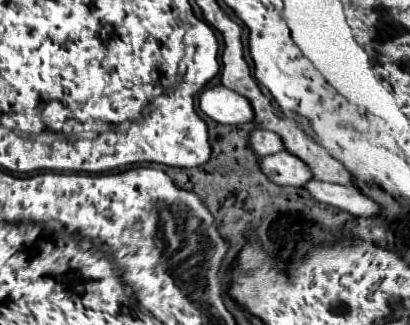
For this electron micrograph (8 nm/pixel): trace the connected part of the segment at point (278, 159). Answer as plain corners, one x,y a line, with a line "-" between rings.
276,152
270,156
258,158
260,170
278,186
304,186
312,178
312,172
300,158
288,154
288,152

